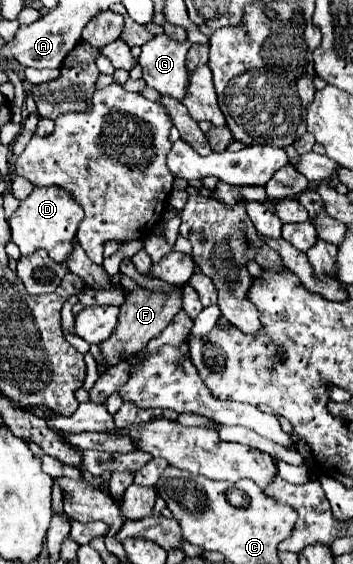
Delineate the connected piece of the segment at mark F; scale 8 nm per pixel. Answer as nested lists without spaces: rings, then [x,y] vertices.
[[[137,289],[133,291],[127,301],[121,305],[121,313],[119,313],[119,323],[115,327],[115,333],[103,341],[99,345],[103,361],[107,363],[107,367],[113,367],[121,361],[121,353],[139,353],[141,349],[145,349],[145,345],[149,343],[149,339],[157,337],[171,321],[173,317],[181,311],[181,291],[173,291],[173,293],[151,293],[147,289]]]

